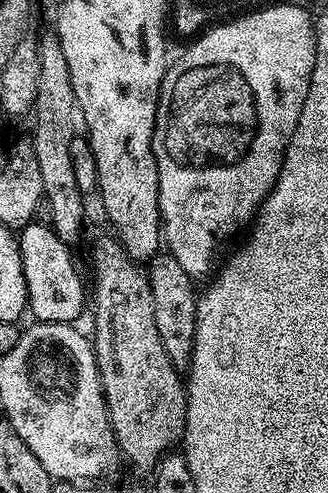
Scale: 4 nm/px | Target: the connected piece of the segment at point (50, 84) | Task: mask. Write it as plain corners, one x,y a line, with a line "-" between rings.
48,33
48,35
38,36
37,42
39,45
39,72
37,73
37,97
33,108
35,128
29,135
29,142
37,153
37,165
41,169
44,200
51,206
49,226
57,233
57,237
61,237
61,241
71,245
74,244
74,239
79,239
83,235
83,199
85,199
85,193
81,189
77,189
77,181
73,181
73,161
69,157
71,143
77,138
75,126
77,128
80,126
81,116
69,77
69,65
65,61
65,53
61,49
61,41
58,35

